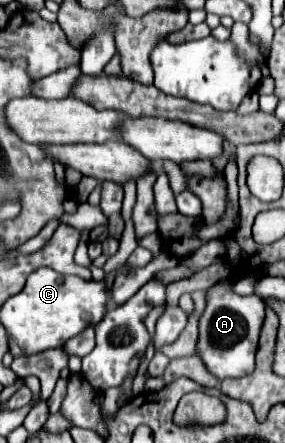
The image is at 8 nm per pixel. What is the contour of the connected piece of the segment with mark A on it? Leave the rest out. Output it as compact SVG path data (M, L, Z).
M220 280L206 290L206 308L200 318L198 356L206 368L218 378L242 378L254 370L254 354L260 328L264 322L266 304L256 294L240 296L232 290L232 280Z

